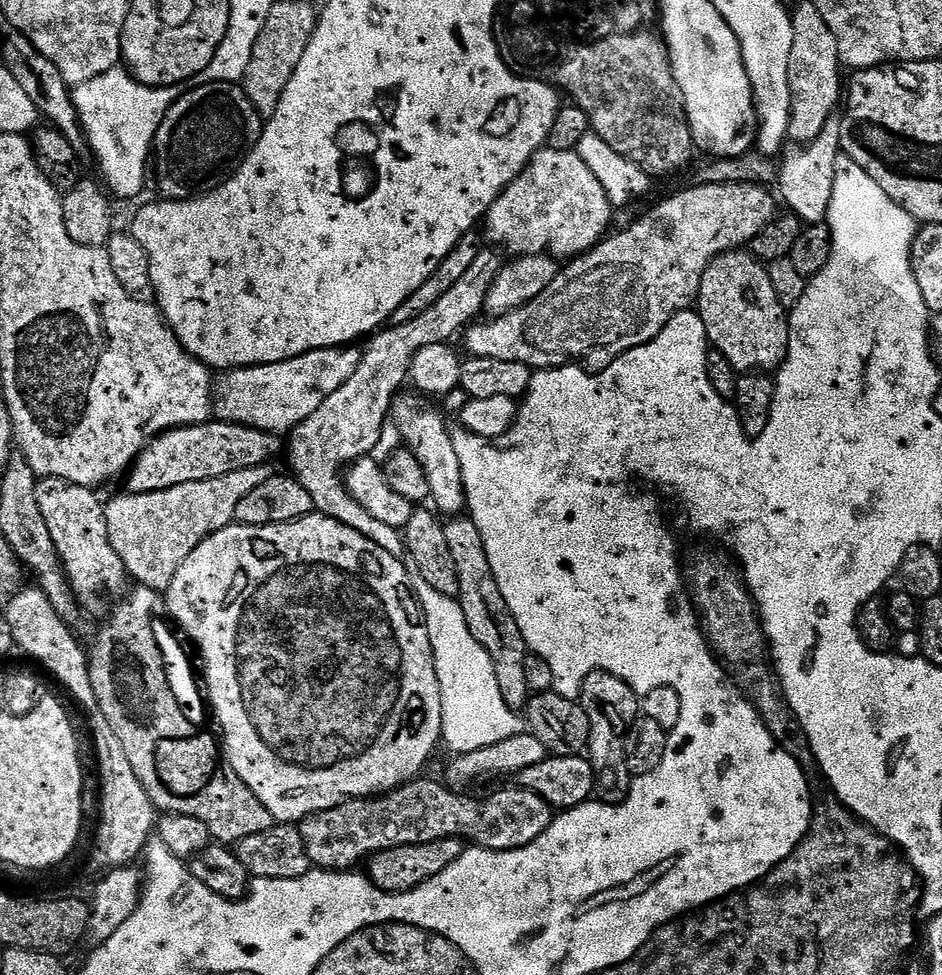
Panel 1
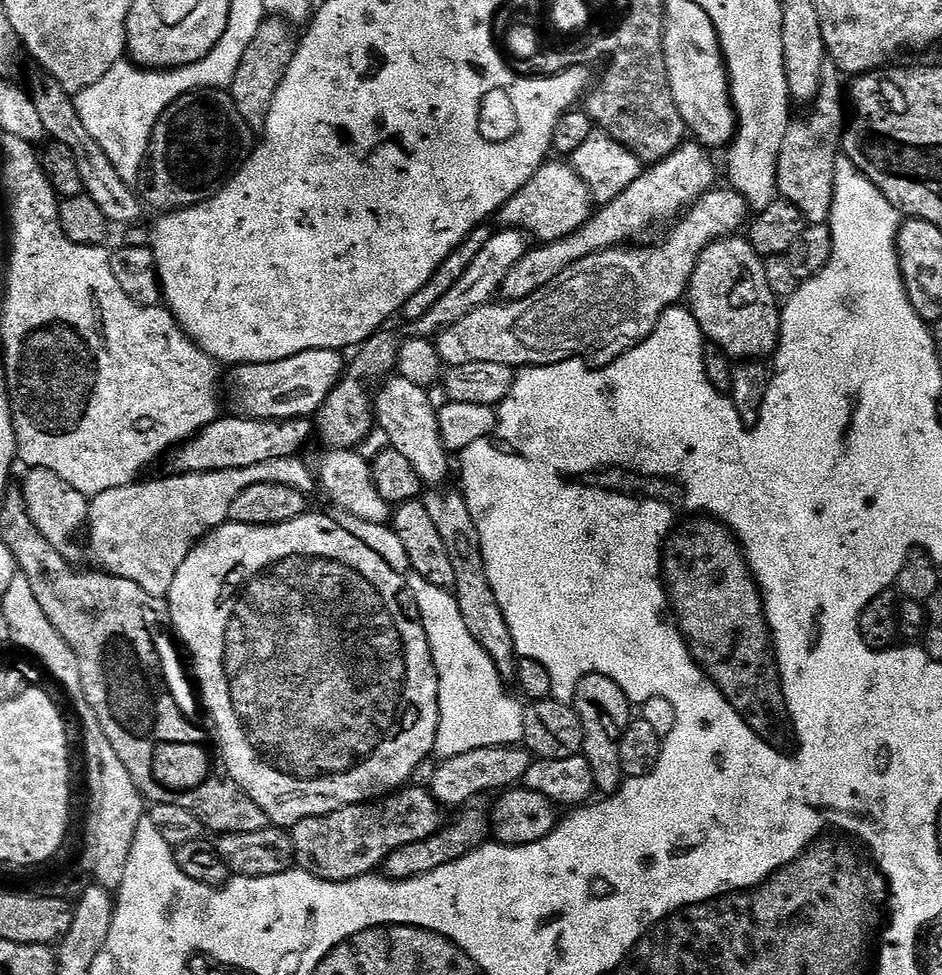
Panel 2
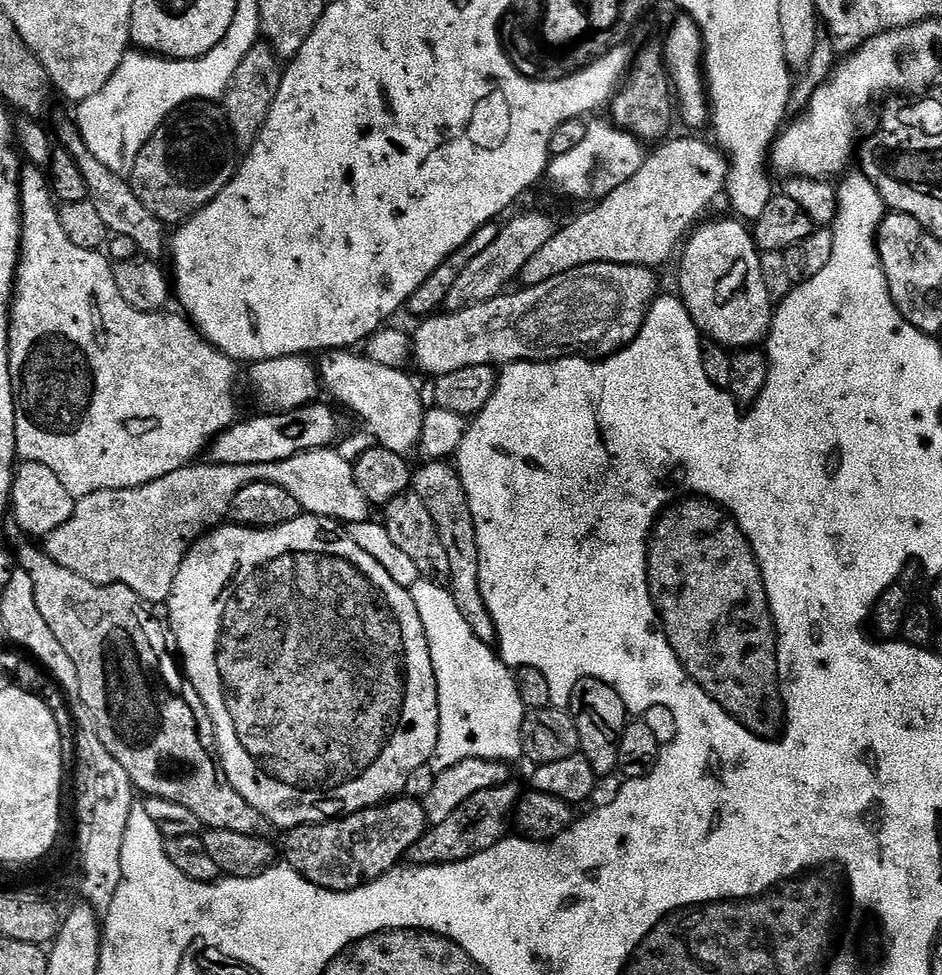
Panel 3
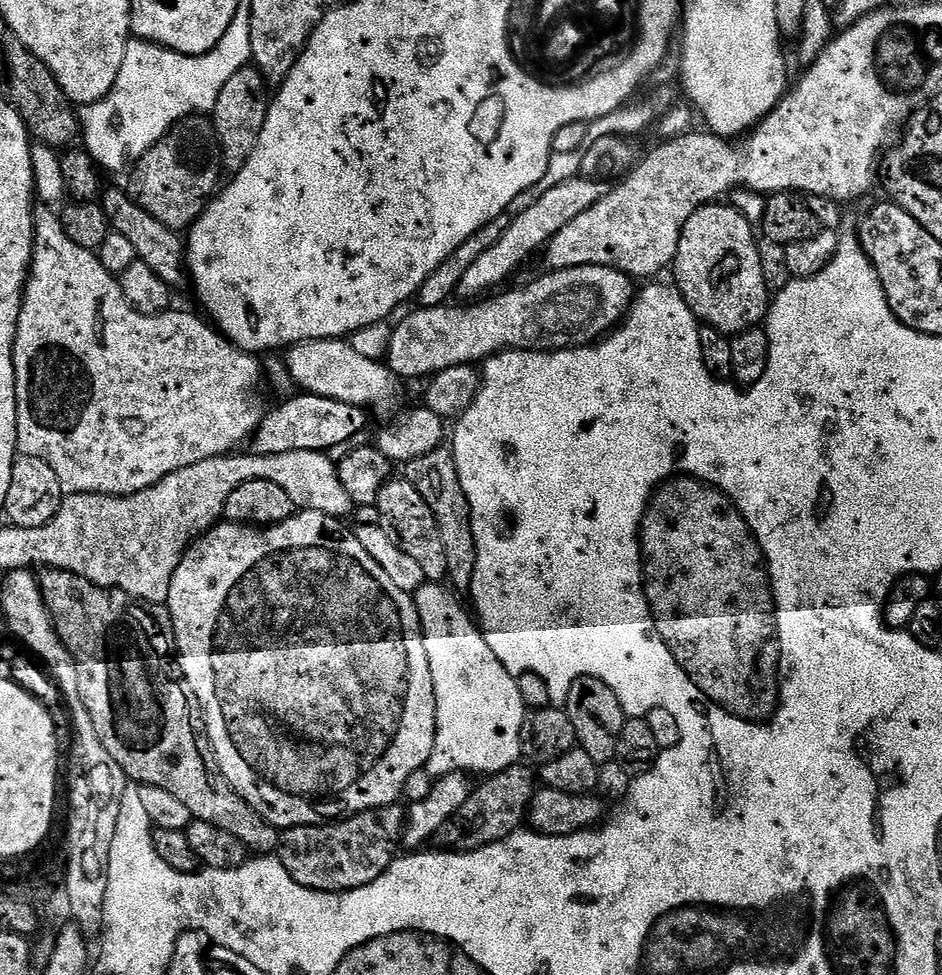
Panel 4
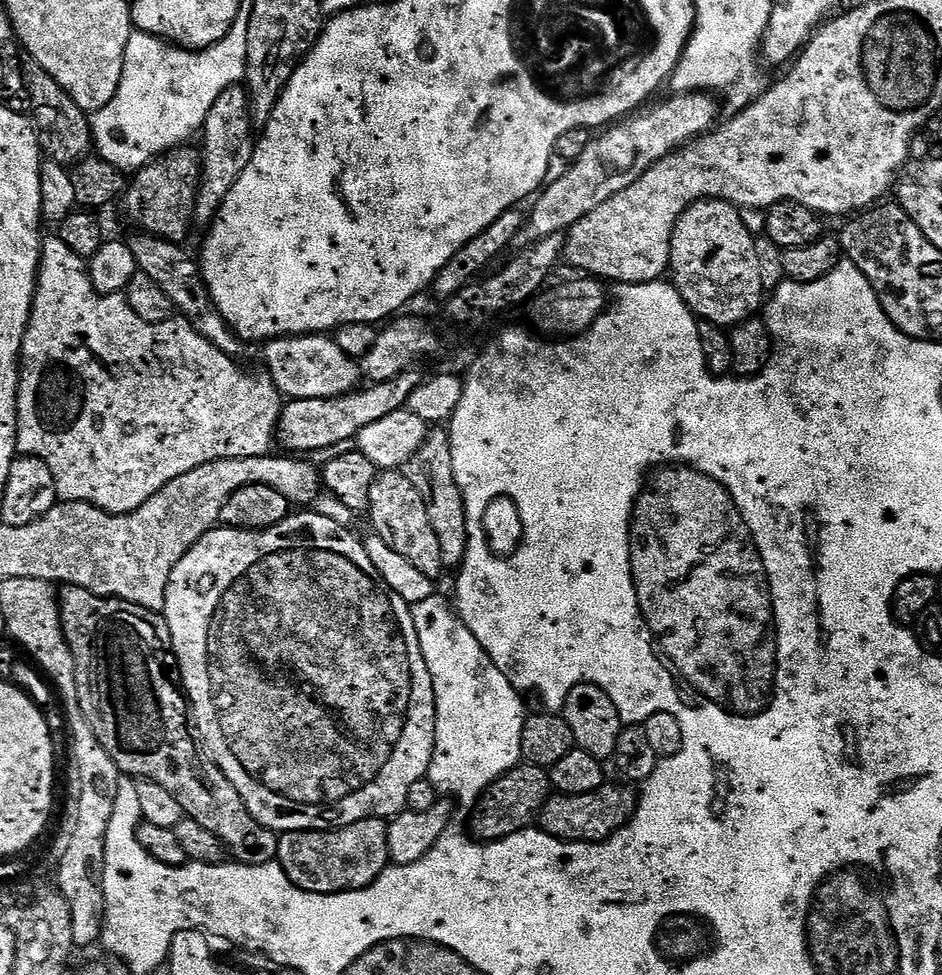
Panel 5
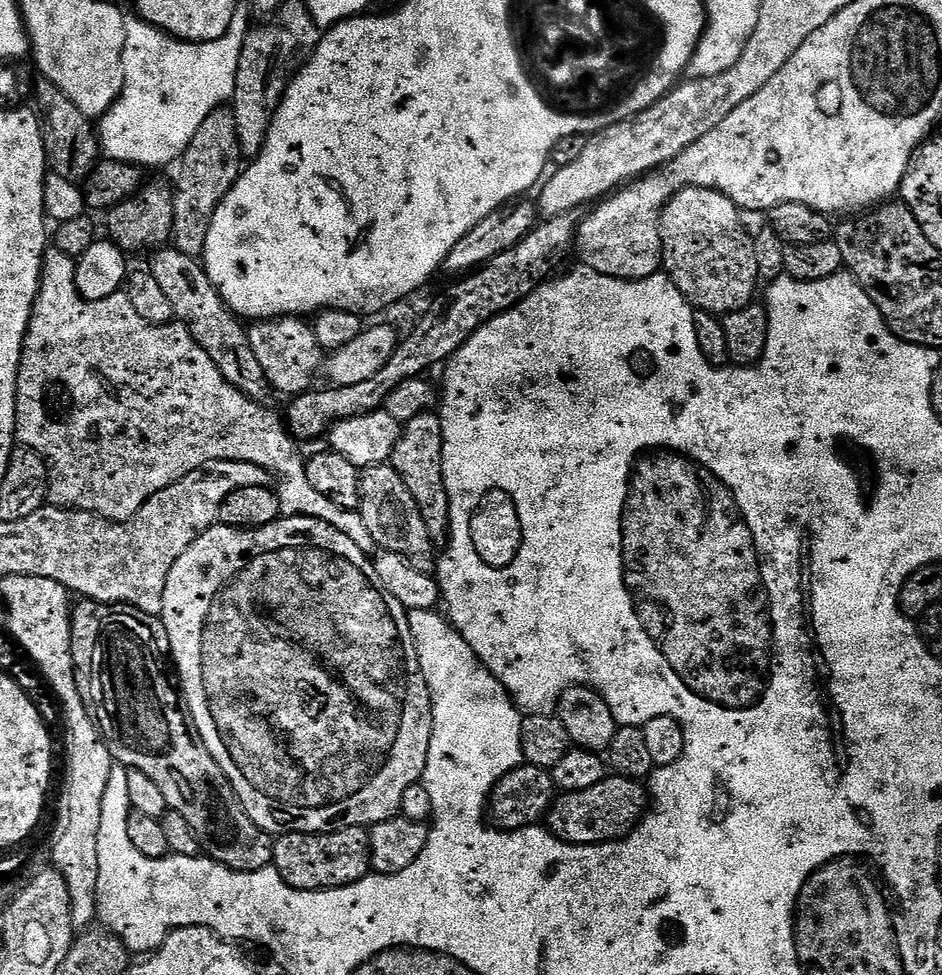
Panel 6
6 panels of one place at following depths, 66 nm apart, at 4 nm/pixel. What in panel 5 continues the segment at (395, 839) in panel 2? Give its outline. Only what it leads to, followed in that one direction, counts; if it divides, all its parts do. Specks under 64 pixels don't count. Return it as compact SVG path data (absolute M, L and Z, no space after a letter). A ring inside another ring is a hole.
M371 816L350 826L329 828L326 832L285 832L278 842L275 863L282 866L286 878L304 892L331 896L333 892L353 892L373 884L389 867L388 825L383 819Z

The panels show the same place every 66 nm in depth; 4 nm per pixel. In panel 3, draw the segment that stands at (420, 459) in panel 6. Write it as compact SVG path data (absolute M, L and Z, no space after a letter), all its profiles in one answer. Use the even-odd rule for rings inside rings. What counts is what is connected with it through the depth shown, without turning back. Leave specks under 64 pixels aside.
M443 459L424 462L412 473L411 491L426 502L426 510L430 510L430 518L434 518L434 526L438 526L438 538L442 538L442 547L450 561L450 591L454 602L458 602L458 610L462 610L462 618L470 622L470 630L478 634L485 642L495 641L496 627L482 598L480 579L478 578L478 534L474 530L474 514L470 514L470 502L466 490L462 486L462 478L451 463Z

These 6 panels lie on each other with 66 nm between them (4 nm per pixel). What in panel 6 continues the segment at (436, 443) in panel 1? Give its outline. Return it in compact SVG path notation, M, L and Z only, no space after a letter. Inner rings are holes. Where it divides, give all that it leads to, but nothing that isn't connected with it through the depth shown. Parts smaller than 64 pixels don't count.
M282 316L275 320L258 320L247 325L250 350L258 357L258 366L273 389L295 398L313 387L316 371L321 371L326 360L325 349L316 340L315 331L303 319Z

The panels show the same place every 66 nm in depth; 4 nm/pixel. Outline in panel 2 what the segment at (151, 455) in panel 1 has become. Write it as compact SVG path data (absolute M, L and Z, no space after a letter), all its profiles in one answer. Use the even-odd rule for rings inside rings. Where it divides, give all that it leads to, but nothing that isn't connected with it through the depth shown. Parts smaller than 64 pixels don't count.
M221 415L172 449L171 471L176 474L202 474L214 470L246 470L246 466L274 462L274 458L296 458L301 455L304 443L313 436L313 421L302 416L293 420L249 420L247 416Z

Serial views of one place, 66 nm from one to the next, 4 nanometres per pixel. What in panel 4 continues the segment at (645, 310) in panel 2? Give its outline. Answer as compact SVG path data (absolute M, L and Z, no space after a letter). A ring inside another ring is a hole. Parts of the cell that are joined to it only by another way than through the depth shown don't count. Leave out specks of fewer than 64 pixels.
M578 266L545 273L525 288L501 291L496 294L501 296L464 306L468 308L417 307L416 312L393 327L386 357L388 369L407 382L454 366L476 366L505 350L560 352L564 348L584 348L623 321L638 292L637 285L632 285L633 277L606 266Z

